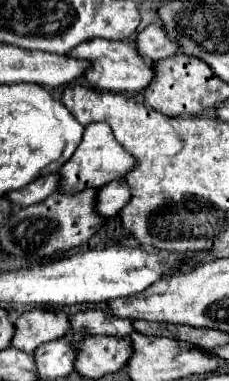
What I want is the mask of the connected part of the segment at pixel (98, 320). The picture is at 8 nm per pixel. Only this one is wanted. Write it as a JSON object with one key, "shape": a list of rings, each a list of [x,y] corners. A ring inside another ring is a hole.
{"shape":[[[90,309],[82,311],[76,315],[70,315],[72,329],[88,329],[90,335],[116,335],[116,337],[128,337],[134,327],[132,319],[118,319],[114,315],[108,315],[106,311],[100,309]]]}

